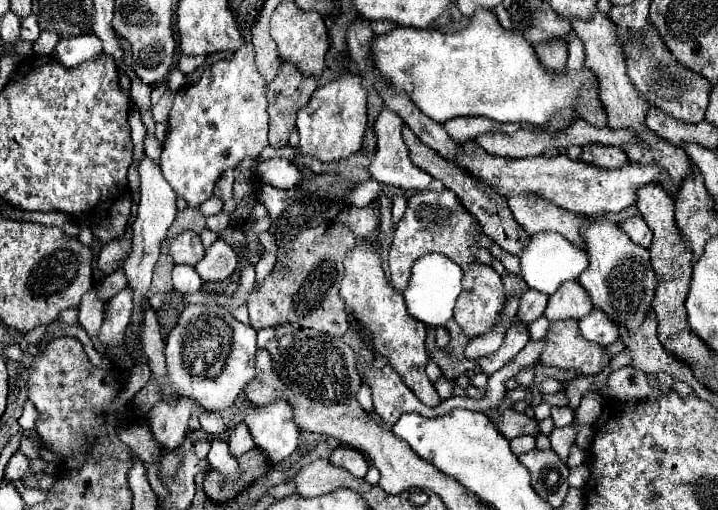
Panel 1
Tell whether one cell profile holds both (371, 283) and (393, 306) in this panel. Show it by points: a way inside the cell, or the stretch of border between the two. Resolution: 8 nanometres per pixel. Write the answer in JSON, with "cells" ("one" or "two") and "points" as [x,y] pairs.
{"cells":"one","points":[[385,306]]}

